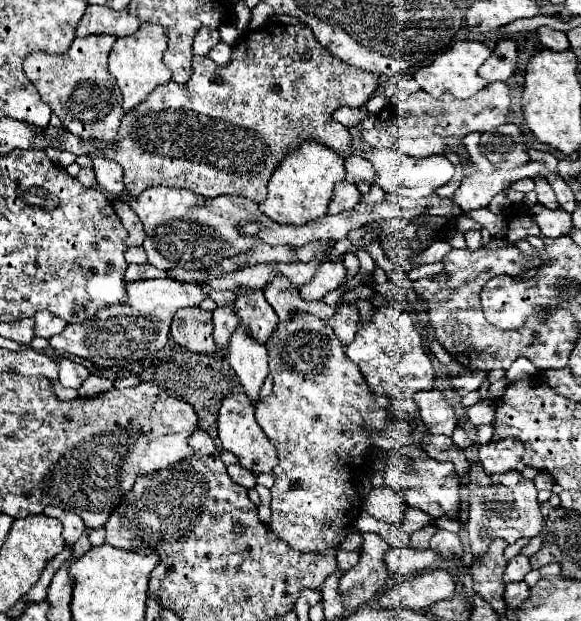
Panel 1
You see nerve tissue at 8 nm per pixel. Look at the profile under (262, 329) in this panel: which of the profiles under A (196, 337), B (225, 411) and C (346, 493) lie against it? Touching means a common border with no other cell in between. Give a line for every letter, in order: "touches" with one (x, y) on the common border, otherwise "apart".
A: apart
B: apart
C: touches (272, 332)

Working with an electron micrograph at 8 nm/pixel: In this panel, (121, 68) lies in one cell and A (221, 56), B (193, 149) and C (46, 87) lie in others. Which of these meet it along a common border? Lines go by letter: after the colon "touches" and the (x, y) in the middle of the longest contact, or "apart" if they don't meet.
A: apart
B: touches (148, 96)
C: touches (114, 77)

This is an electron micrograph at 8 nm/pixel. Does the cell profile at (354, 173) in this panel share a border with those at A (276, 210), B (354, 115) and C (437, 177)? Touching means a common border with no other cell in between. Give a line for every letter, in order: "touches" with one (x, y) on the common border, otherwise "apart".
A: touches (345, 168)
B: apart
C: touches (371, 166)

